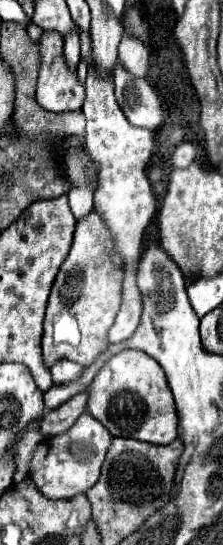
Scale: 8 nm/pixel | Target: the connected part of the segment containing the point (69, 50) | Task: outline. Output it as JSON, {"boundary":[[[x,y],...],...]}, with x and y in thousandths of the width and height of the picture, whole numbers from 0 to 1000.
{"boundary":[[[323,62],[287,73],[287,110],[296,110],[296,121],[314,121],[323,128],[359,114],[359,81],[350,81],[341,62]]]}

